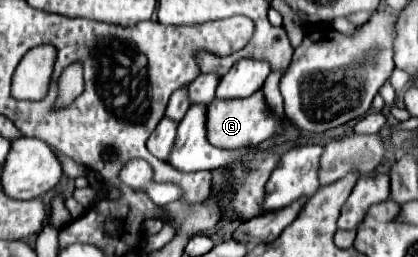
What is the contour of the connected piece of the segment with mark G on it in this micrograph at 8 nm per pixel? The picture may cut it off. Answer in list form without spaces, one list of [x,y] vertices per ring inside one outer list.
[[[260,90],[244,100],[212,100],[206,108],[206,138],[216,148],[258,146],[260,142],[282,134],[282,124],[284,120],[276,118],[266,108],[264,94]]]

